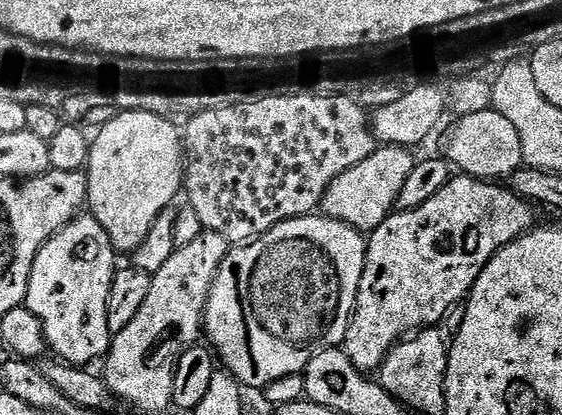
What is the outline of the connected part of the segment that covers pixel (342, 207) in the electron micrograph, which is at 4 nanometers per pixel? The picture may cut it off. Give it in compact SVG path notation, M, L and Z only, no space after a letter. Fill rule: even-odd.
M384 145L377 148L368 158L349 168L329 188L323 197L322 213L326 217L349 224L354 230L370 232L386 220L396 209L401 188L413 172L417 161L410 149L402 146Z

